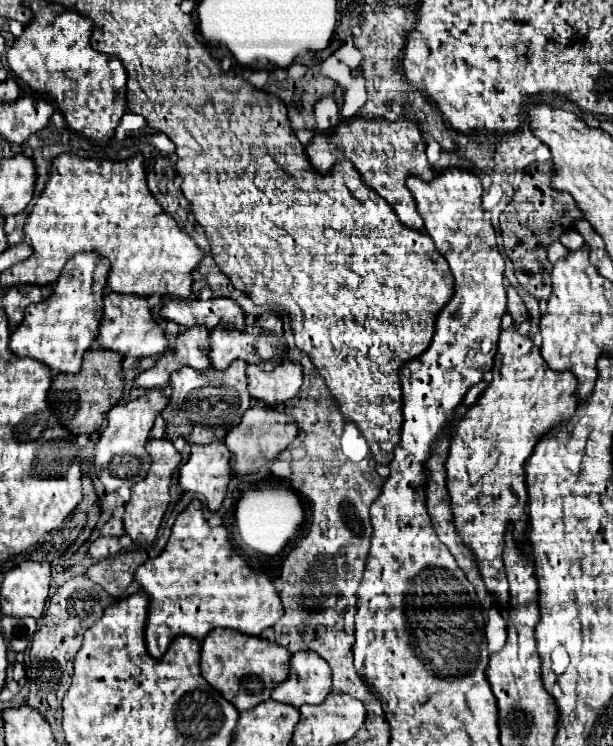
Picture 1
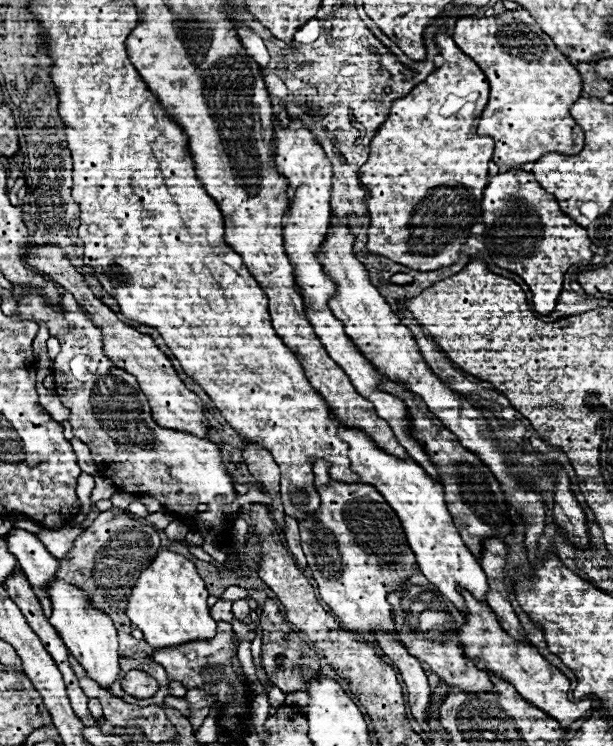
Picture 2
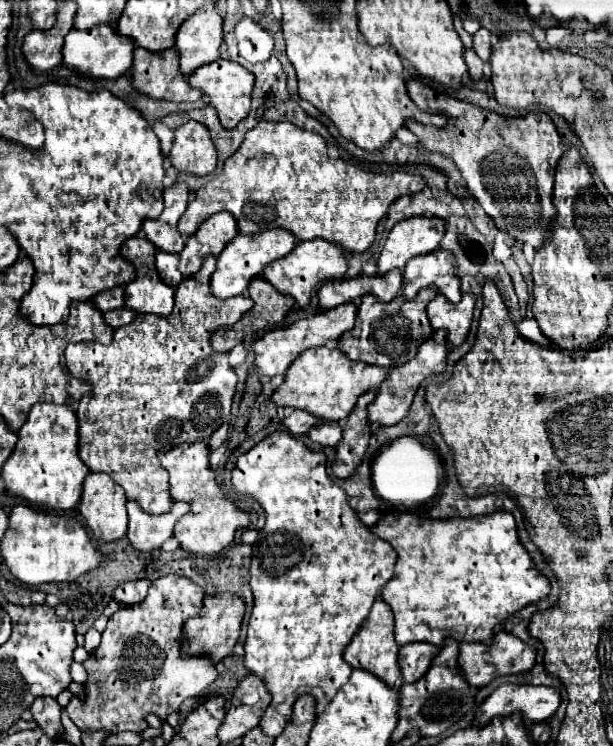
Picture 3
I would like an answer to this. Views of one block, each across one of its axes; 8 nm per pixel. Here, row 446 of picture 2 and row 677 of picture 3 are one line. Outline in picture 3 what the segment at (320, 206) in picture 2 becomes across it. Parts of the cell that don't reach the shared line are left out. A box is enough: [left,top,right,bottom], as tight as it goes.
[398,644,440,682]

